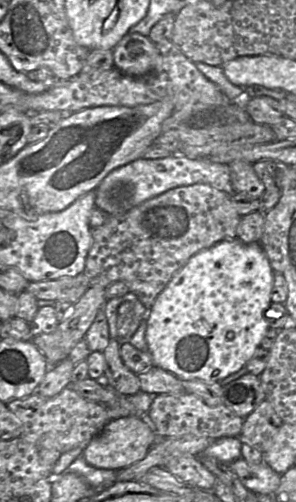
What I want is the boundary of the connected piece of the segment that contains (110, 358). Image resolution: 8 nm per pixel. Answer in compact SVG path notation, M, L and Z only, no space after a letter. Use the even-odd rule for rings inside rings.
M110 338L107 347L102 351L105 356L103 375L97 379L101 384L108 384L124 395L134 395L140 391L137 374L131 371L120 357L120 344Z

